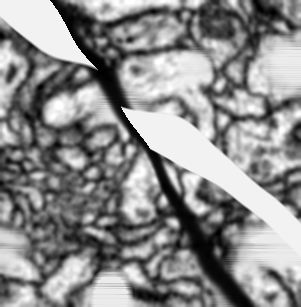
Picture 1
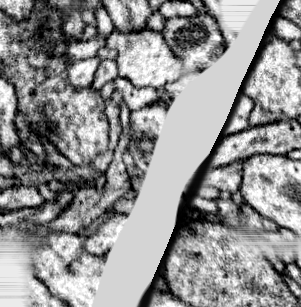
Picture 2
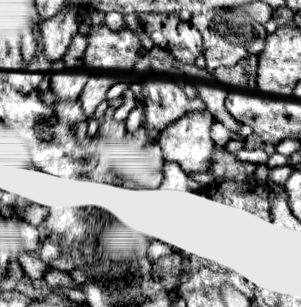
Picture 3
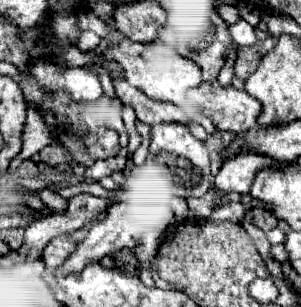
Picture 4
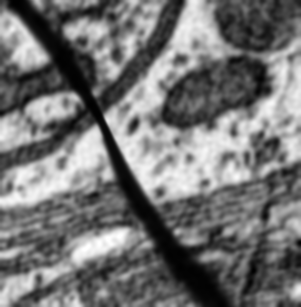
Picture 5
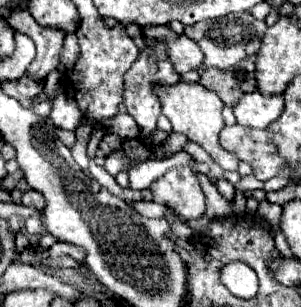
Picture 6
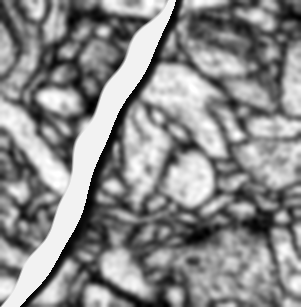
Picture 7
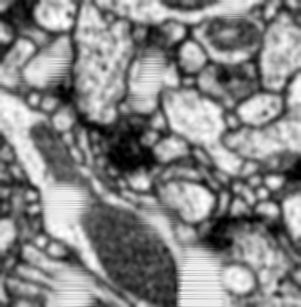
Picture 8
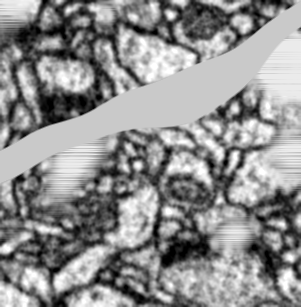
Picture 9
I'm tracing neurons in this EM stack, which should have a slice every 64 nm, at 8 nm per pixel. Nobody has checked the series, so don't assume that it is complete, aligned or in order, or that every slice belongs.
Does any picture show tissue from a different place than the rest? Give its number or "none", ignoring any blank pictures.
5

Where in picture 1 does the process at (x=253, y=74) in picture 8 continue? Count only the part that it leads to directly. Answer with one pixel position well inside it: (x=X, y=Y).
(x=235, y=72)

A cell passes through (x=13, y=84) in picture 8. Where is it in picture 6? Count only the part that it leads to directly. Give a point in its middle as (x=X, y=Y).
(x=11, y=68)

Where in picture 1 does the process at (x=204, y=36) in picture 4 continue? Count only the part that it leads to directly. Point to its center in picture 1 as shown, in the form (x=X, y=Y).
(x=217, y=35)

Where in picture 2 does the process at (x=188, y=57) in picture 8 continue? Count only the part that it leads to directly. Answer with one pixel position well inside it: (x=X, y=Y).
(x=127, y=5)

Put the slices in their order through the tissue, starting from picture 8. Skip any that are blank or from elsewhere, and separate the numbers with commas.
8, 6, 3, 7, 1, 9, 4, 2

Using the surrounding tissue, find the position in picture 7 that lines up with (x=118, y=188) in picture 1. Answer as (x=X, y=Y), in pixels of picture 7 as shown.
(x=112, y=181)

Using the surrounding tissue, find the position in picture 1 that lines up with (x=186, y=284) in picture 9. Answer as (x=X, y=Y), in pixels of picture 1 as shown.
(x=192, y=266)

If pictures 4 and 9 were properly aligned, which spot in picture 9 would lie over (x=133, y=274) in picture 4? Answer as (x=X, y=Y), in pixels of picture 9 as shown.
(x=139, y=286)

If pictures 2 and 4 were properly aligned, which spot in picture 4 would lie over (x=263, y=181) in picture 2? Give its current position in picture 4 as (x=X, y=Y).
(x=275, y=185)

